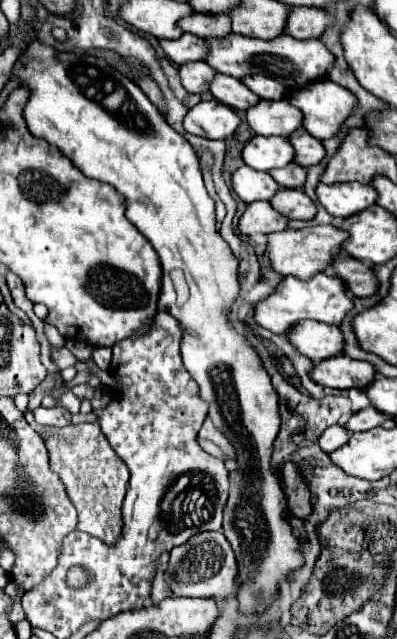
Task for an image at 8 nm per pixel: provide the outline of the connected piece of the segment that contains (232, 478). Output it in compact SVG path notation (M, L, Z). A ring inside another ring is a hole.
M33 41L33 43L25 49L25 53L21 55L21 61L23 61L25 65L23 65L23 69L21 69L17 75L19 75L19 79L21 79L21 85L31 87L31 97L29 97L29 101L27 101L27 105L25 105L25 121L27 121L29 131L31 131L35 137L41 137L41 139L45 139L47 143L59 147L61 153L67 155L67 157L69 157L69 159L79 167L79 171L81 171L83 175L113 185L113 187L115 187L115 189L125 197L125 201L127 201L127 219L129 219L129 221L131 221L131 223L133 223L133 225L143 233L143 237L147 237L147 241L153 245L153 249L157 251L157 255L159 255L159 259L161 259L161 265L163 265L163 285L161 285L159 309L161 309L161 311L167 311L169 315L173 315L173 317L179 321L179 325L181 325L181 329L183 329L183 339L181 339L181 359L183 359L183 365L185 365L185 369L189 371L189 375L197 381L197 385L199 385L199 397L201 397L203 401L209 403L207 417L209 417L209 419L213 421L213 425L215 425L215 427L217 427L217 429L219 429L219 431L221 431L221 433L231 441L231 445L235 447L235 453L237 453L237 467L235 467L233 471L229 471L229 499L227 499L227 505L225 505L225 509L223 509L223 533L225 533L227 541L231 543L231 547L233 547L233 551L235 551L235 557L237 557L237 569L239 569L237 585L239 585L239 589L237 589L235 595L237 595L237 601L239 601L239 611L241 611L243 615L251 615L251 613L261 615L261 613L263 613L263 611L265 611L265 609L275 601L275 599L277 599L281 583L291 581L293 571L299 569L299 567L303 567L305 561L303 561L303 555L301 555L301 549L299 549L299 539L297 539L297 535L293 533L293 527L291 527L289 521L287 521L287 501L285 501L287 497L285 497L285 493L283 493L283 489L281 489L279 469L271 465L273 441L275 441L275 437L277 437L277 433L279 433L279 427L281 427L279 395L277 395L277 391L275 391L273 385L271 385L271 377L269 377L269 373L267 373L267 369L265 369L265 365L263 365L259 353L253 349L253 345L251 345L243 335L239 335L239 333L235 331L233 321L231 321L231 317L229 317L231 307L233 307L235 299L239 297L239 279L237 279L239 259L231 253L229 245L223 241L223 237L221 237L219 231L215 229L215 203L213 203L213 199L209 197L209 193L207 193L207 189L205 189L205 185L203 185L199 157L197 157L195 149L191 147L191 143L189 143L183 135L179 135L179 133L177 133L177 131L175 131L167 121L163 121L163 115L161 115L161 113L157 111L157 107L147 99L147 95L145 95L145 93L143 93L143 91L141 91L133 81L129 81L127 77L123 77L117 69L107 67L107 63L105 63L103 59L93 57L93 55L57 53L55 49L43 45L43 43L39 43L39 41ZM173 269L181 269L181 271L185 273L185 279L187 279L187 285L189 285L189 291L191 291L187 303L181 305L181 307L175 305L175 289L173 289L173 283L171 283L171 279L169 279L169 273L171 273Z

